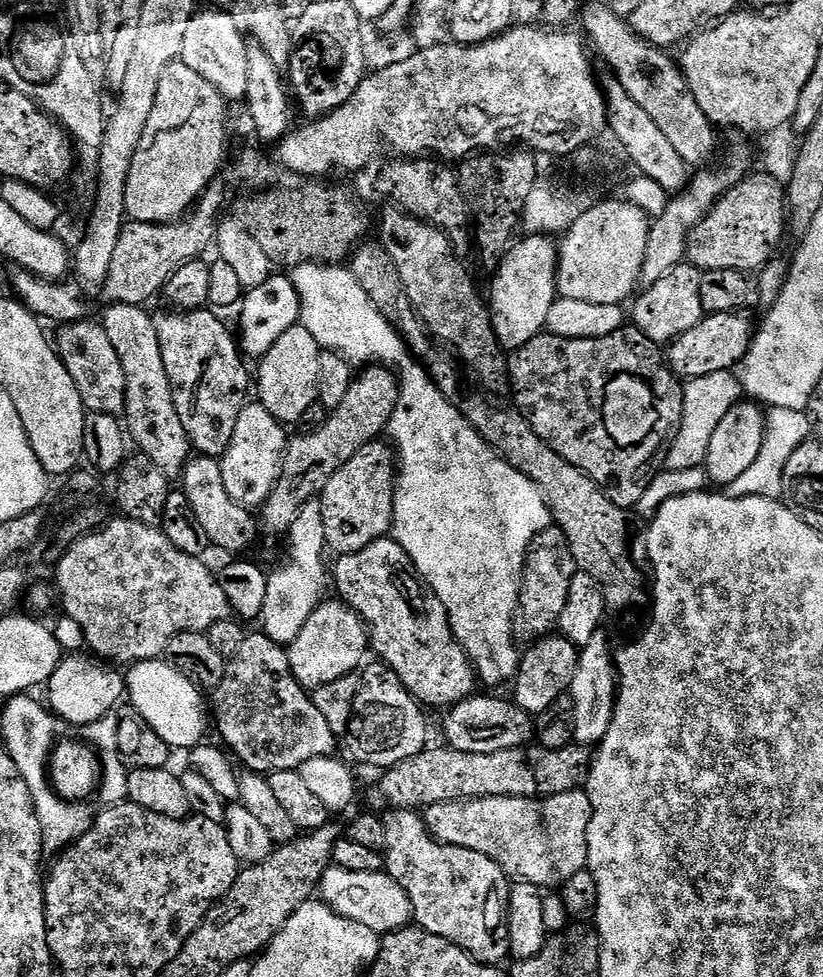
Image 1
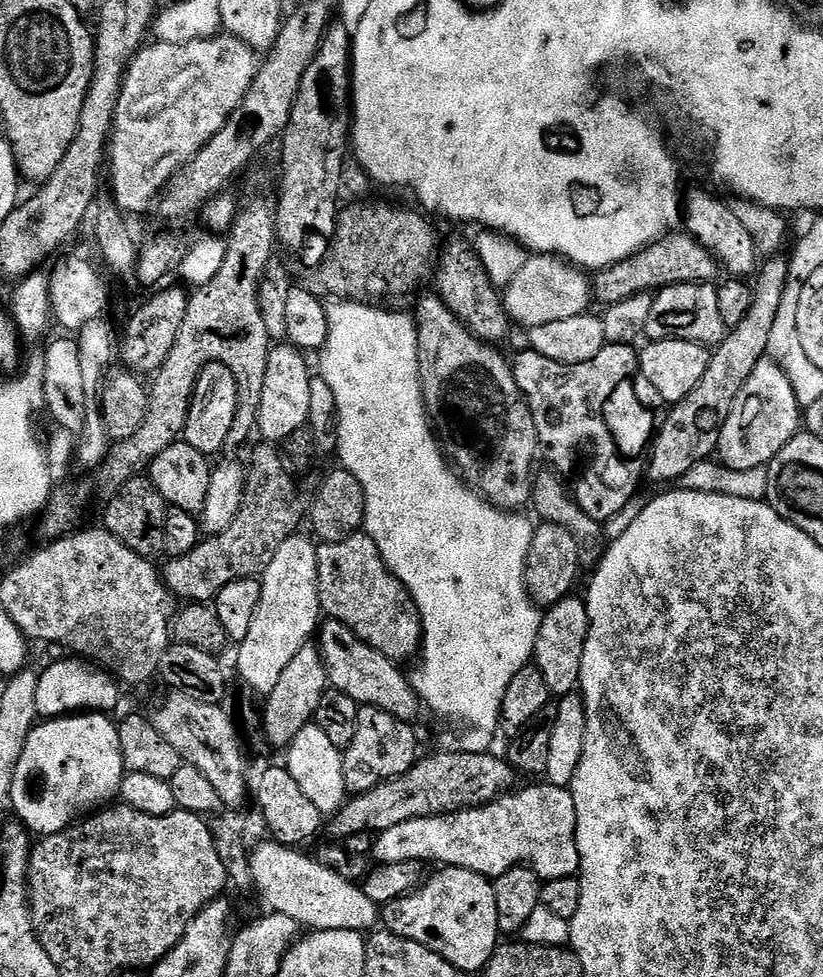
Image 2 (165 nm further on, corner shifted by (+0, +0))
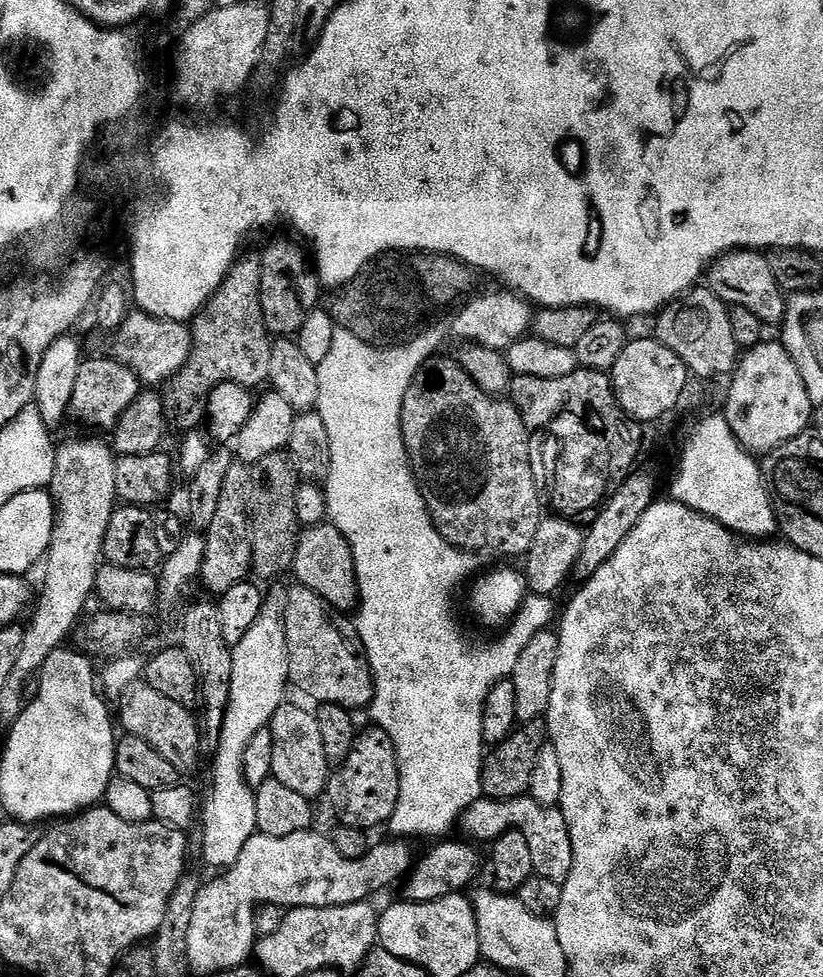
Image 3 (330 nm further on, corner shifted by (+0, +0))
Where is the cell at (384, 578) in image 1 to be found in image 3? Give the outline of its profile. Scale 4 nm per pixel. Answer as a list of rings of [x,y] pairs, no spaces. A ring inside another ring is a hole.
[[[325,522],[305,527],[296,543],[296,553],[291,571],[296,572],[296,580],[302,587],[308,587],[343,614],[357,607],[356,567],[350,546],[344,535],[333,524]]]

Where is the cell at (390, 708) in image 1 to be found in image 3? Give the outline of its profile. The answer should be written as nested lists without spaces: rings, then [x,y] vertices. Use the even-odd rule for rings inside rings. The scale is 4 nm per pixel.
[[[368,726],[365,732],[363,729],[357,735],[350,750],[350,758],[346,758],[346,762],[339,764],[329,775],[326,800],[332,803],[333,810],[340,815],[339,823],[351,828],[373,830],[379,824],[380,827],[387,825],[398,806],[399,793],[400,775],[394,746],[382,729]]]

